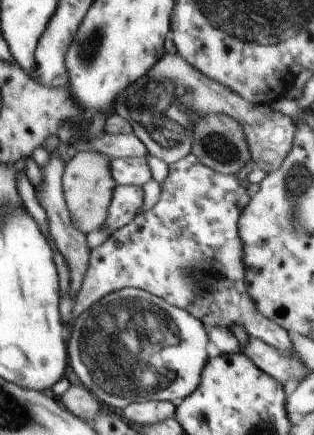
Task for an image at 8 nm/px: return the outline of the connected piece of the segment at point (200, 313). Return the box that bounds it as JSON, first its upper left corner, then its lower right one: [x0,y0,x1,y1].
[74,153,293,353]

